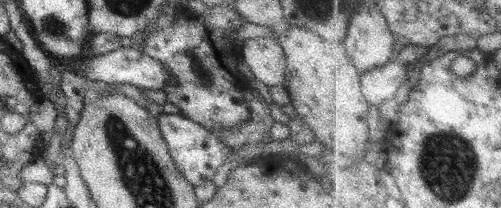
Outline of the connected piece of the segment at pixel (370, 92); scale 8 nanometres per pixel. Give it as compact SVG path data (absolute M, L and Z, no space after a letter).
M396 60L386 66L361 74L363 91L372 106L384 107L390 100L397 100L397 92L408 80L409 63Z

